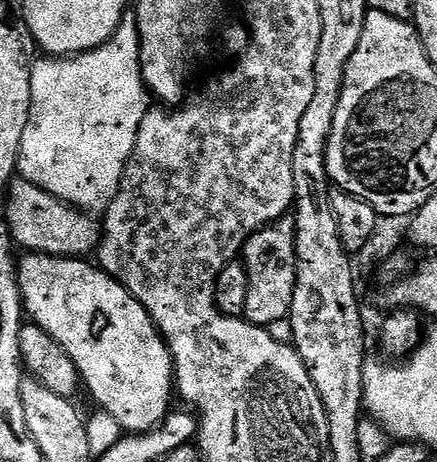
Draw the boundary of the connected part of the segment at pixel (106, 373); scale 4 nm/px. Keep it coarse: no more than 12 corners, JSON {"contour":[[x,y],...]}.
{"contour":[[82,258],[17,263],[26,318],[123,433],[168,418],[175,366],[126,287]]}

